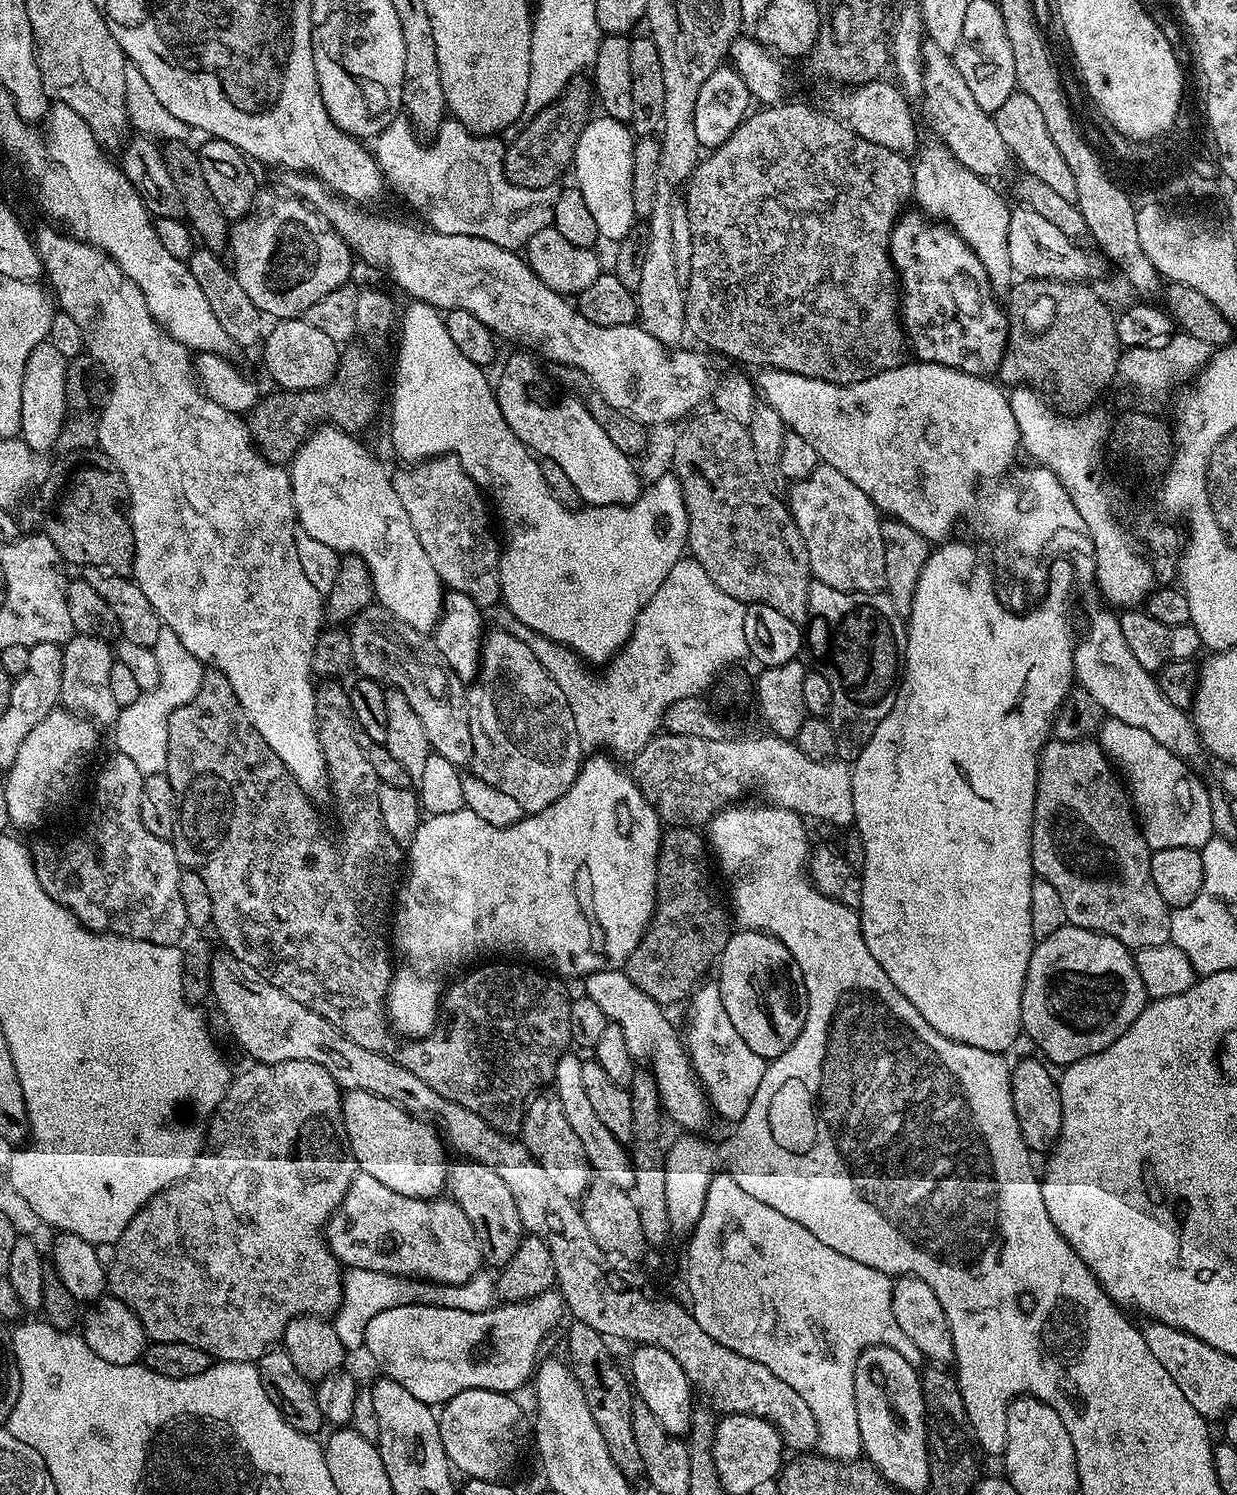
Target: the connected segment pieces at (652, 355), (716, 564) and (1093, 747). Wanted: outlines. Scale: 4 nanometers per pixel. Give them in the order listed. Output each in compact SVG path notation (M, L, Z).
M292 174L288 177L287 191L303 200L326 222L330 222L330 226L348 243L348 247L359 259L361 256L366 263L373 264L376 268L386 268L393 282L406 295L412 296L408 298L445 313L450 310L466 310L474 314L478 322L486 322L488 329L496 333L497 337L517 340L520 343L517 345L520 346L537 344L538 347L545 348L555 363L569 364L582 370L582 374L586 374L586 378L596 387L598 394L610 402L610 406L622 410L635 420L641 420L645 426L668 424L671 420L683 421L699 409L696 407L704 399L707 401L713 395L714 385L712 386L712 376L708 373L708 360L702 353L670 350L669 345L658 342L658 338L646 334L646 330L636 324L603 328L590 322L590 318L581 314L571 299L559 296L547 288L532 273L527 263L521 257L520 260L516 257L519 255L513 249L498 246L481 236L442 234L424 226L411 228L408 224L399 224L384 216L371 216L361 205L335 195L317 176Z
M710 410L705 416L700 415L693 415L683 425L685 428L672 448L671 471L680 480L684 491L688 515L686 548L691 559L697 560L702 570L710 574L710 582L714 582L718 590L730 594L730 598L738 598L745 606L774 606L774 610L790 618L790 622L807 625L808 599L814 577L810 570L810 554L806 554L806 542L787 503L781 497L779 500L776 497L779 495L765 482L754 456L749 429L743 423L740 425L732 414Z
M1092 738L1078 741L1049 739L1040 752L1036 783L1032 871L1058 890L1068 923L1118 938L1118 942L1133 950L1169 943L1172 914L1168 904L1162 902L1162 894L1158 894L1154 887L1154 878L1150 878L1152 853L1153 849L1148 847L1140 832L1129 793L1099 743Z

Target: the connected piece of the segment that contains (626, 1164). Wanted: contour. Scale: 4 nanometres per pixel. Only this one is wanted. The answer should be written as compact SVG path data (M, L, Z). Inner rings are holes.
M565 1054L556 1064L554 1077L554 1095L562 1102L562 1114L566 1114L566 1122L570 1122L574 1134L578 1134L578 1142L582 1142L584 1156L588 1159L588 1167L596 1172L601 1181L613 1184L619 1188L630 1190L634 1186L634 1170L629 1149L620 1143L606 1126L602 1126L598 1114L594 1114L594 1106L590 1106L590 1098L586 1094L586 1086L582 1086L582 1060L581 1057Z

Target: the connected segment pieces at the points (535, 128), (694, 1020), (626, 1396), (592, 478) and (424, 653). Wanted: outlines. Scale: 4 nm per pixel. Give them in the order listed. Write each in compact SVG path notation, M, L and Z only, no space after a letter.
M583 75L576 76L553 104L531 117L528 125L512 141L507 141L504 169L512 187L547 188L550 181L556 182L564 171L569 171L578 138L593 115L592 104L594 108L593 85Z
M704 982L693 991L688 1008L688 1036L686 1032L686 1051L691 1059L693 1069L701 1081L707 1076L724 1076L724 1092L740 1092L740 1108L748 1108L754 1098L754 1090L758 1090L758 1082L762 1082L762 1074L766 1062L746 1042L742 1042L742 1034L734 1030L730 1018L726 1015L726 1006L722 1006L719 983Z
M573 1323L571 1327L568 1332L566 1363L582 1386L582 1394L586 1398L586 1406L590 1406L594 1426L598 1426L606 1442L606 1450L610 1450L610 1458L614 1458L614 1466L618 1466L618 1470L622 1470L626 1477L643 1477L642 1453L638 1451L638 1441L634 1438L634 1388L629 1373L620 1369L619 1362L608 1349L609 1341L600 1336L598 1330L578 1323Z
M516 350L508 360L500 384L494 388L494 403L502 410L502 418L518 434L524 445L533 453L548 457L558 462L566 470L566 475L577 487L581 501L588 506L606 504L633 504L642 491L640 476L636 473L633 461L594 422L587 408L559 408L552 404L550 397L544 393L544 384L536 377L536 368L532 365L531 351Z
M380 605L362 610L351 621L352 664L359 675L395 688L409 702L426 729L433 751L455 764L468 758L469 716L467 687L438 653L435 639L408 626Z

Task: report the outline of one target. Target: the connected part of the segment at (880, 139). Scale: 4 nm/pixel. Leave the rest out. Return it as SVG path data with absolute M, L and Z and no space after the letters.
M887 79L872 80L869 84L857 84L847 90L836 90L832 96L831 115L844 121L848 127L854 129L860 136L875 144L886 146L886 150L912 154L917 151L918 139L916 140L916 120L912 117L912 108L909 97L895 83L887 84Z

